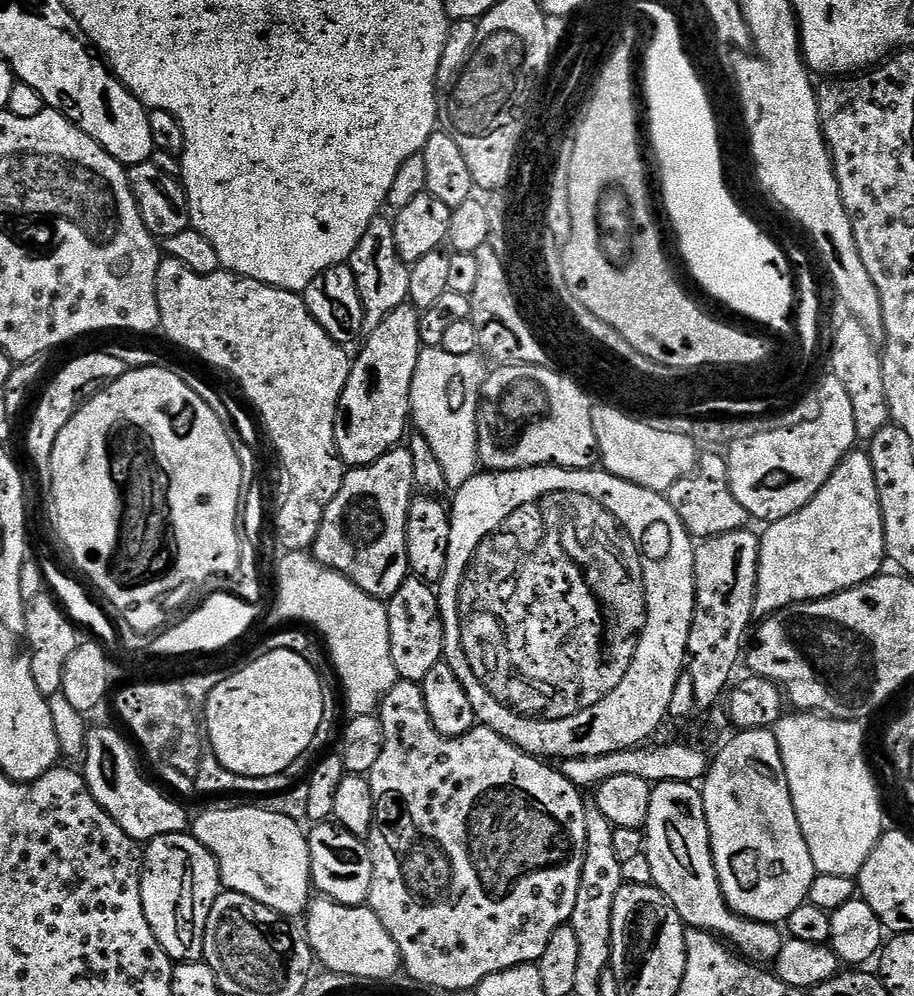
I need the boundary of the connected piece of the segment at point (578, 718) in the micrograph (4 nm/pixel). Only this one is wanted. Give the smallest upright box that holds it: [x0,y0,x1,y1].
[438,464,696,762]

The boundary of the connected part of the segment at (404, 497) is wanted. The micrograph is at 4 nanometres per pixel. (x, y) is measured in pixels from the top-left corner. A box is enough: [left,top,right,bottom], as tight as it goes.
[314,446,417,601]

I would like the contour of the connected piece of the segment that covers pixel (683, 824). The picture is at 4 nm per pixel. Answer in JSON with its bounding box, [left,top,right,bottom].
[646,790,785,966]

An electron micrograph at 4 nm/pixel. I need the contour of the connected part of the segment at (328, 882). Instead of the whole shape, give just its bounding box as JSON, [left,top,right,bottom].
[307,822,374,908]

